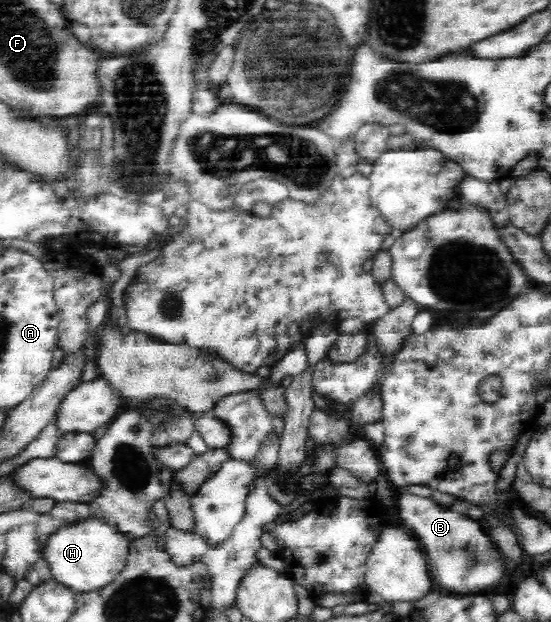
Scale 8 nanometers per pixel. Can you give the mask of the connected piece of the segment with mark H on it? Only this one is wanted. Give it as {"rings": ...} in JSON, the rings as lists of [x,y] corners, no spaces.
{"rings":[[[93,517],[59,526],[47,536],[41,559],[48,565],[53,581],[71,591],[89,593],[97,591],[115,579],[123,571],[129,557],[129,542],[114,527]]]}

